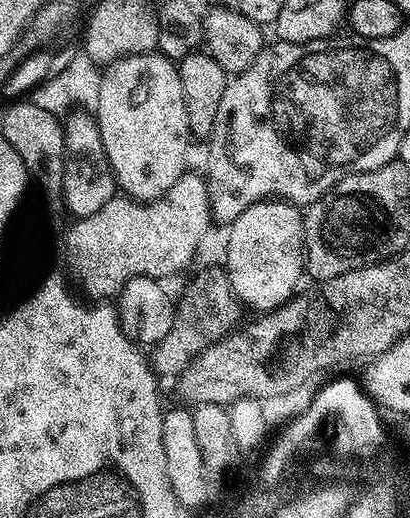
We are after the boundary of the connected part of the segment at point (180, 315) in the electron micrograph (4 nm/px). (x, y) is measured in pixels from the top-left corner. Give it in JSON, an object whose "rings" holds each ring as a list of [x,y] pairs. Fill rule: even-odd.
{"rings":[[[224,266],[203,268],[190,281],[189,288],[181,295],[181,300],[179,298],[176,300],[173,324],[171,329],[167,329],[167,337],[152,344],[153,374],[158,377],[166,375],[169,381],[176,380],[177,376],[183,374],[193,361],[201,356],[203,349],[224,339],[238,326],[237,318],[240,317],[241,311],[243,312],[242,304],[231,289]]]}

